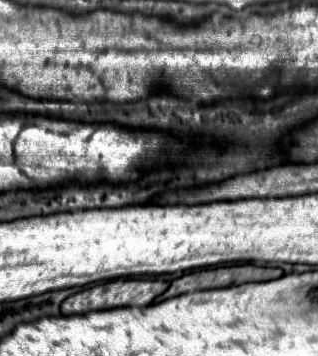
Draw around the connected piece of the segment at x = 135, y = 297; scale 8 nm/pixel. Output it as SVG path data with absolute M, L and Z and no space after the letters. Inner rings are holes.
M117 279L83 289L67 297L61 305L63 315L83 315L99 309L145 307L169 287L163 279Z

